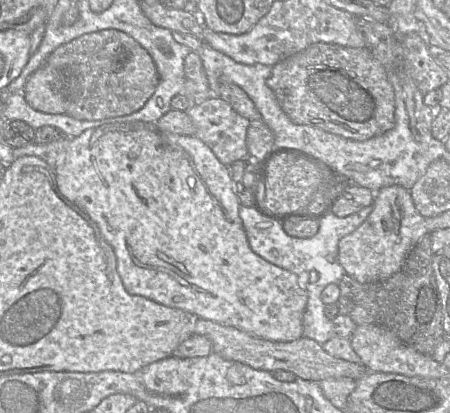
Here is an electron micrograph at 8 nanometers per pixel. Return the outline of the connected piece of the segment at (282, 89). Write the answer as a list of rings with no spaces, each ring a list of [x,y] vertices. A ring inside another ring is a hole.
[[[319,42],[272,67],[266,81],[289,119],[340,137],[365,141],[395,126],[395,94],[385,67],[364,48]]]

